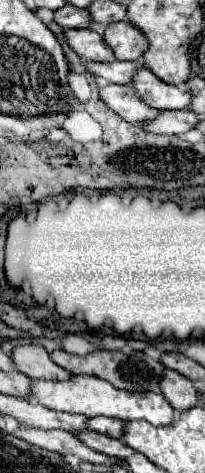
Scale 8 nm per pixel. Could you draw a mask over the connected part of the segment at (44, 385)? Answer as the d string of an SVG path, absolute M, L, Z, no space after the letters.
M73 376L65 382L49 382L49 380L37 380L33 384L33 396L35 402L59 410L59 412L73 412L73 414L85 414L89 418L93 416L113 416L121 418L125 422L129 420L147 420L153 426L169 426L177 418L175 408L161 396L161 392L129 392L129 390L117 390L113 384L95 378L95 376Z

